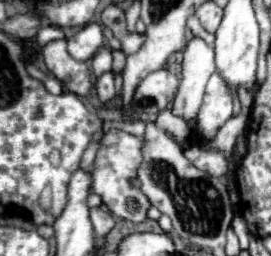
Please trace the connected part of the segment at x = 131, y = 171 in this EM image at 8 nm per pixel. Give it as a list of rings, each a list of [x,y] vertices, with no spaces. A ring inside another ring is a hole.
[[[108,130],[106,136],[104,136],[104,140],[100,142],[100,148],[98,148],[92,172],[90,172],[90,176],[92,176],[90,190],[102,198],[104,206],[108,206],[108,210],[114,216],[130,220],[134,224],[144,222],[148,208],[152,206],[150,200],[146,198],[146,194],[140,190],[140,180],[136,176],[136,170],[142,164],[142,146],[144,146],[144,142],[146,140],[142,136],[132,136],[132,134],[124,132],[124,130]],[[130,198],[138,200],[138,204],[140,204],[140,208],[138,208],[136,214],[130,214],[130,210],[126,206],[126,202]]]

